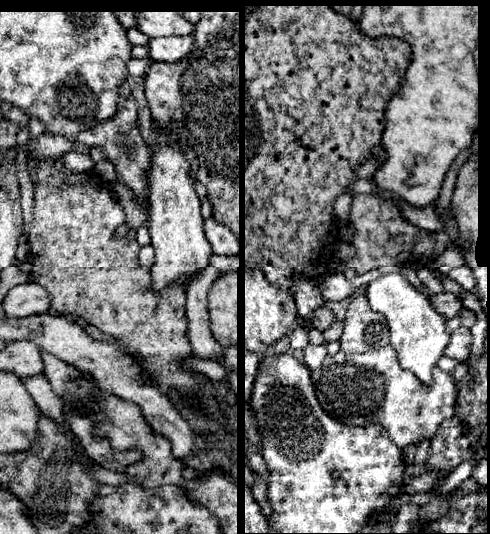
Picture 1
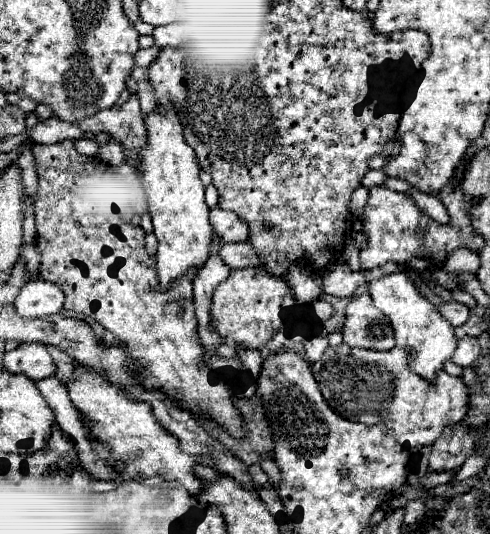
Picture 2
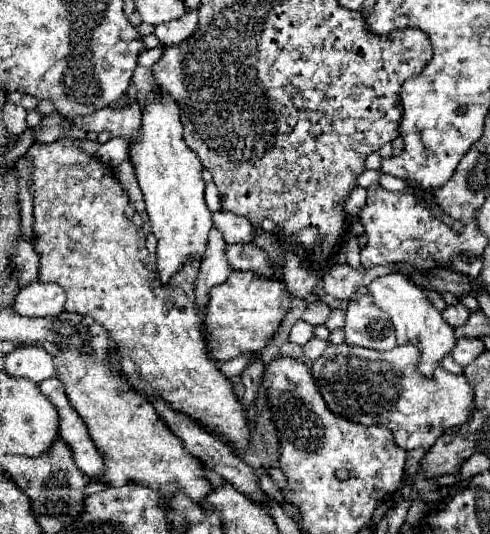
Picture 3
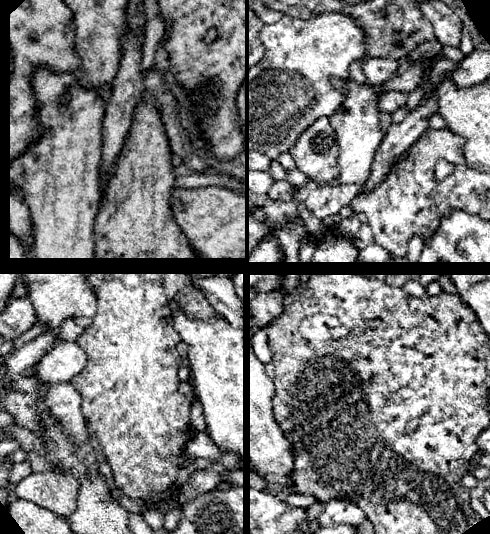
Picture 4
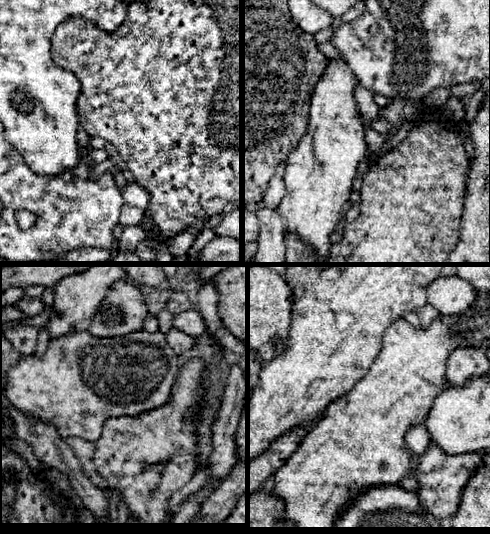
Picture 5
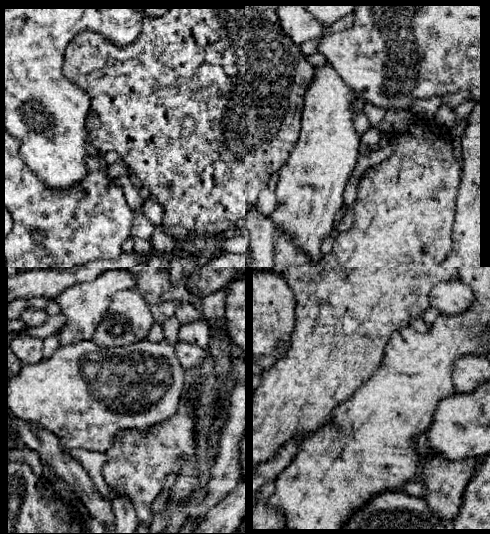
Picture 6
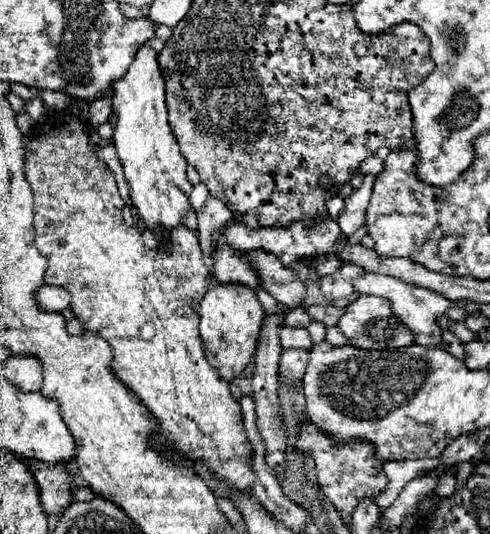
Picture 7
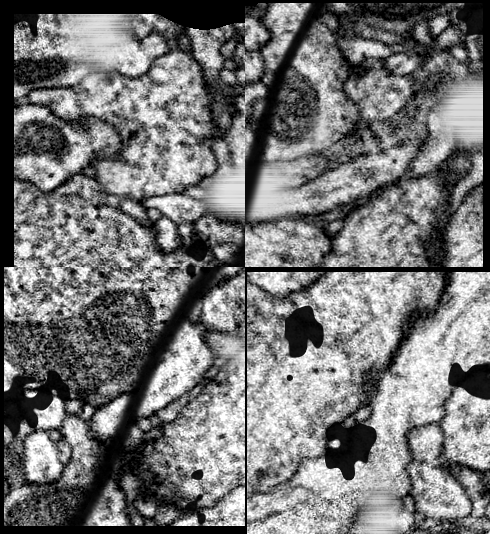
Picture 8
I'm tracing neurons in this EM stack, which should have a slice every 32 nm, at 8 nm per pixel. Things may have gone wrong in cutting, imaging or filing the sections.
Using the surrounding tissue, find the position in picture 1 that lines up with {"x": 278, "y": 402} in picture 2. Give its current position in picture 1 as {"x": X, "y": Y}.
{"x": 275, "y": 408}

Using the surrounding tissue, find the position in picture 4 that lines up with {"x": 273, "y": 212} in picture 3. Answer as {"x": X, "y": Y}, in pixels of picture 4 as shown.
{"x": 302, "y": 304}

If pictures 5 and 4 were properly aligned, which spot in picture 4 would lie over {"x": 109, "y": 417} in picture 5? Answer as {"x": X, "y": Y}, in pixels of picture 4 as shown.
{"x": 260, "y": 57}

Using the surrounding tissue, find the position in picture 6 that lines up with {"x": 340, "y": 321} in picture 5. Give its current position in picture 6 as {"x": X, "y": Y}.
{"x": 343, "y": 324}

